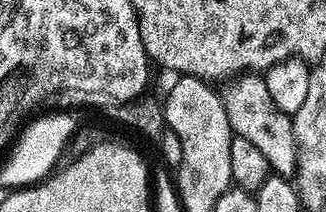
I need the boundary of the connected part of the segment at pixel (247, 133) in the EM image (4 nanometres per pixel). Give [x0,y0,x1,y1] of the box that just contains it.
[220,74,296,177]

